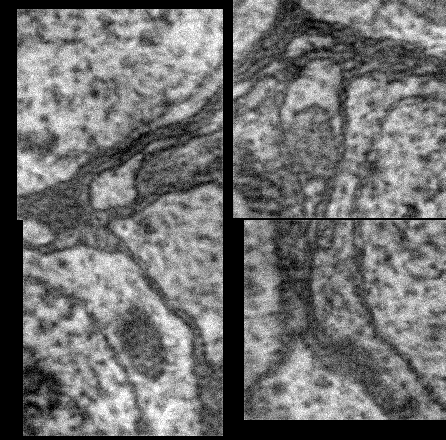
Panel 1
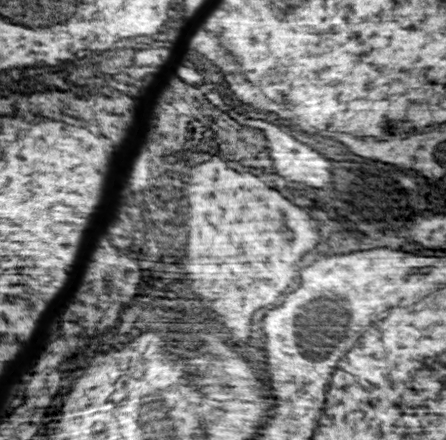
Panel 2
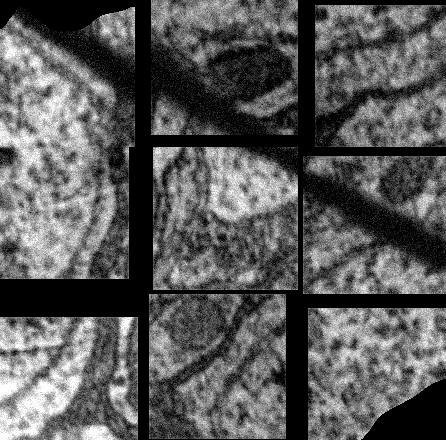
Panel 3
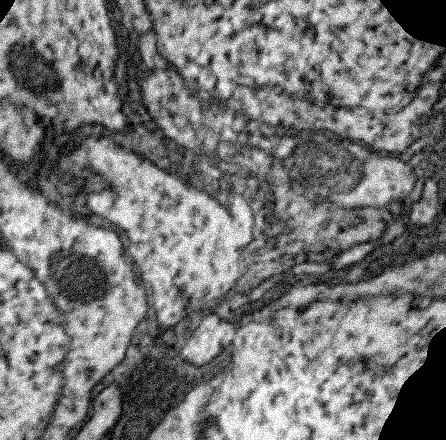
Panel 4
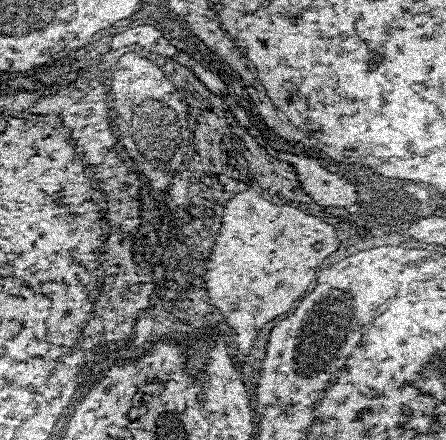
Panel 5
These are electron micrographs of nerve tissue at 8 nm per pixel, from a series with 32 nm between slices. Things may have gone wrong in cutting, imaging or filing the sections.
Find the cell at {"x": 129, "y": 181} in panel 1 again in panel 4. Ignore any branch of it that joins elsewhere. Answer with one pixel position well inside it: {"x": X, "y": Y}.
{"x": 210, "y": 336}

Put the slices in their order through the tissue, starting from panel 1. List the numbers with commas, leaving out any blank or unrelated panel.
1, 4, 2, 5, 3

